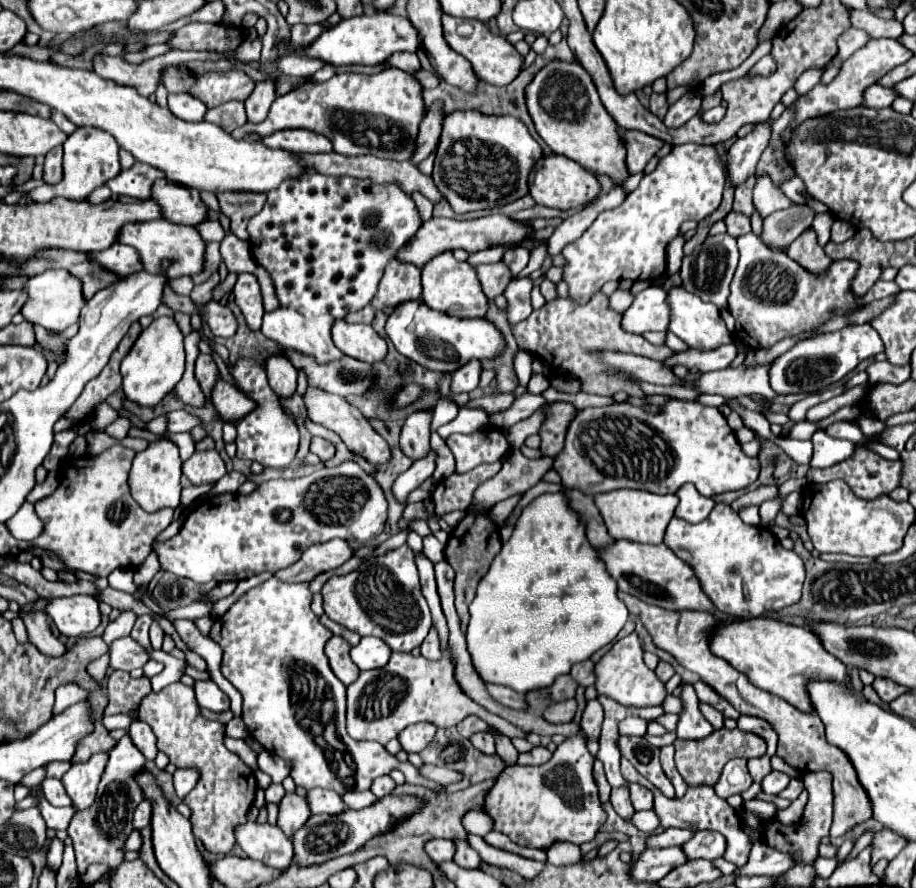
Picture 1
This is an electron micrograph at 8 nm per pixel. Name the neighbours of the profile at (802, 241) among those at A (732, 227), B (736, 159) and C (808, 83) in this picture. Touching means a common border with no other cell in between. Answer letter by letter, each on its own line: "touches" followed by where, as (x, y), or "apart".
A: apart
B: apart
C: apart

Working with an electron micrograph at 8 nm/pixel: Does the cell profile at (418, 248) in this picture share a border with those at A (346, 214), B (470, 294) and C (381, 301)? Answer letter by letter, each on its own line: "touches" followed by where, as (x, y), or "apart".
A: touches (408, 239)
B: touches (433, 257)
C: touches (408, 263)

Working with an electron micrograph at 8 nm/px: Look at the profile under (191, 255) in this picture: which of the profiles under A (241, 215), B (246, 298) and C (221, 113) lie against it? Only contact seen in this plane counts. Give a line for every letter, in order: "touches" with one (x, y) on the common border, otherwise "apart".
A: apart
B: apart
C: apart

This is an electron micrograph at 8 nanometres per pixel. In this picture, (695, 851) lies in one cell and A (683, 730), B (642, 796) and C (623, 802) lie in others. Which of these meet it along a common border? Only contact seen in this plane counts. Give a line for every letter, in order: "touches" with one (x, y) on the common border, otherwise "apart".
A: apart
B: apart
C: apart

